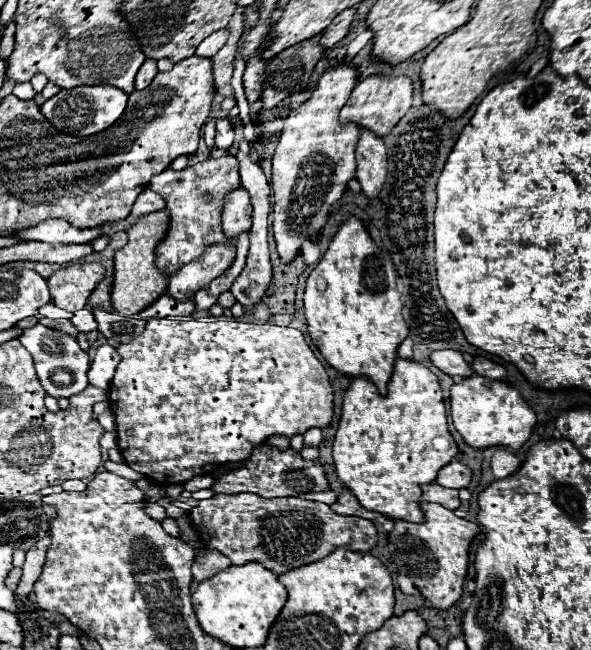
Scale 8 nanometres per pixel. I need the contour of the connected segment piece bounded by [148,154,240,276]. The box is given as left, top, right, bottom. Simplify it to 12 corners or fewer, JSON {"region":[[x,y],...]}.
{"region":[[236,156],[168,168],[148,186],[166,200],[158,270],[170,276],[222,230],[226,194],[240,188]]}

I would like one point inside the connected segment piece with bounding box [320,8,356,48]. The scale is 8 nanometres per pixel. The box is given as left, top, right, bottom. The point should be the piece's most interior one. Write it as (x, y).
(338, 29)

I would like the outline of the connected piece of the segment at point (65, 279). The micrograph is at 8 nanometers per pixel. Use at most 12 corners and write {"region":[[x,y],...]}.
{"region":[[98,262],[74,264],[48,278],[52,304],[84,308],[104,276]]}

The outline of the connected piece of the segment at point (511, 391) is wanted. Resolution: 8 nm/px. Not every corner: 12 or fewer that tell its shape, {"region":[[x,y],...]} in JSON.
{"region":[[454,382],[450,414],[472,448],[518,450],[536,424],[514,386]]}

